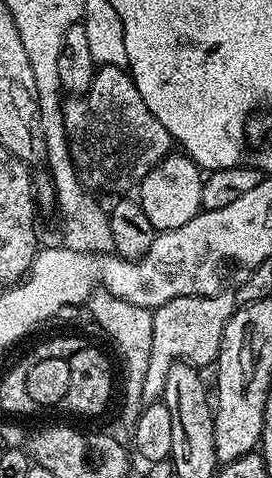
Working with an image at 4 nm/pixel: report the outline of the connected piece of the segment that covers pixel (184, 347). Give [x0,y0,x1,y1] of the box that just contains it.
[143,290,235,402]

